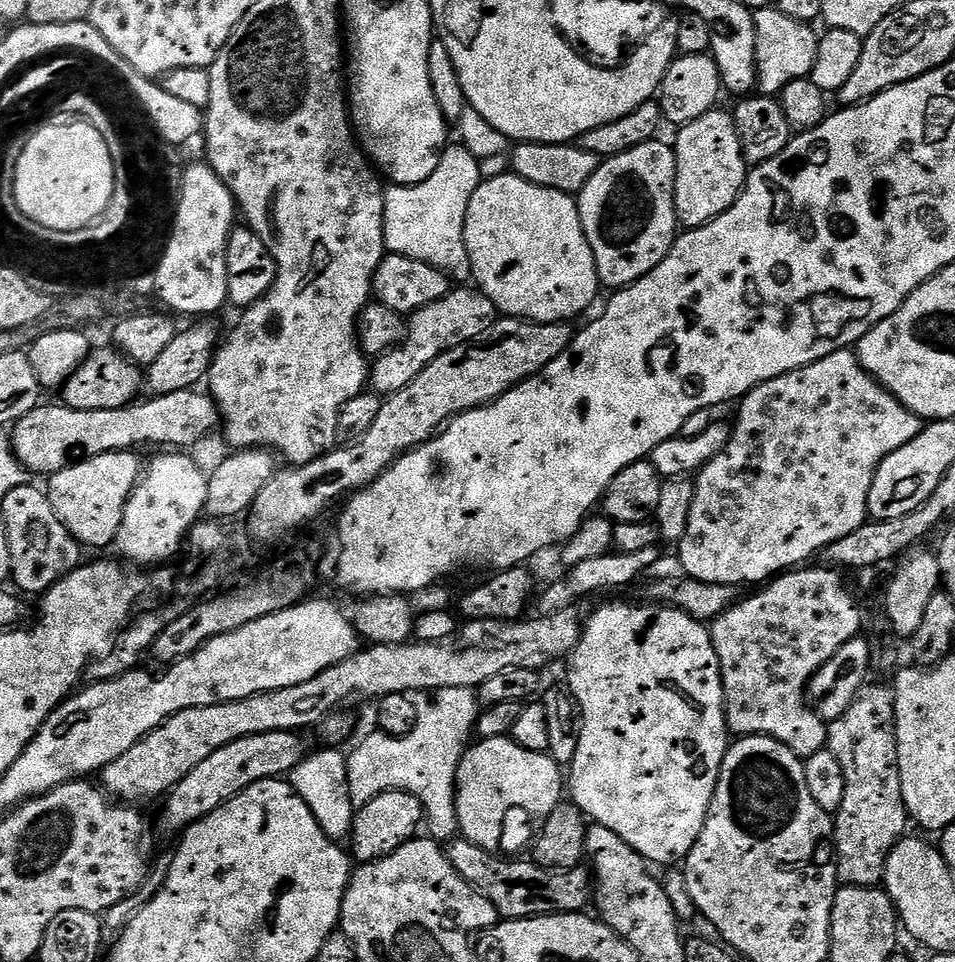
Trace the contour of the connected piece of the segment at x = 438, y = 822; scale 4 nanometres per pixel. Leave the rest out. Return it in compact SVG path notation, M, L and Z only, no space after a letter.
M438 687L430 691L415 693L413 700L417 707L418 723L410 734L396 737L374 730L353 752L347 755L350 800L356 808L360 808L380 793L399 791L414 794L424 805L426 830L428 828L429 837L437 842L448 842L459 833L456 776L461 758L467 751L468 743L473 737L476 723L479 720L479 695L475 689L468 687Z

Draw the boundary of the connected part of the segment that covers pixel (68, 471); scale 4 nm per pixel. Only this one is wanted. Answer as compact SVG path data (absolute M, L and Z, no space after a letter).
M129 450L80 458L47 477L46 491L50 506L54 506L54 514L58 514L62 526L66 526L77 544L85 549L115 545L124 507L142 475L142 464L140 468L136 456L139 455Z

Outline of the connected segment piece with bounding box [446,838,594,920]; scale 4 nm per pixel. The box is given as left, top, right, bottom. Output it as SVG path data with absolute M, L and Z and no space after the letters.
M456 838L447 845L448 860L462 874L471 888L479 892L495 906L504 920L529 920L532 916L550 916L565 912L583 913L594 896L594 876L587 867L571 870L539 868L531 859L503 860L503 855L482 850L474 842Z

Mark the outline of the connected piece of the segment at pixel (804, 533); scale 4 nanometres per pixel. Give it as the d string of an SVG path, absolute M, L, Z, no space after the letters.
M845 350L842 352L835 352L834 354L826 354L826 358L822 358L818 362L814 362L805 368L799 368L793 372L782 374L778 378L774 378L770 382L762 382L754 390L750 390L739 401L738 407L740 409L736 412L736 424L731 425L732 437L726 442L726 446L713 460L709 460L703 468L699 469L698 475L695 477L694 483L696 486L696 493L694 494L694 506L690 506L690 522L686 526L686 534L680 539L678 551L680 551L680 564L684 567L683 575L690 580L697 580L698 582L706 582L707 584L730 584L733 586L741 586L740 584L756 584L752 586L760 586L765 582L789 571L795 569L797 566L803 565L812 555L823 553L824 549L829 548L834 542L838 542L838 538L846 538L846 534L851 534L852 531L858 530L858 526L862 526L869 519L868 514L868 495L870 494L870 486L874 474L878 470L878 466L890 454L894 454L894 450L898 450L902 446L906 446L906 442L910 442L919 434L922 427L921 417L916 416L907 408L902 402L898 402L898 398L893 392L887 392L883 384L879 384L865 368L860 364L860 357L855 351Z

